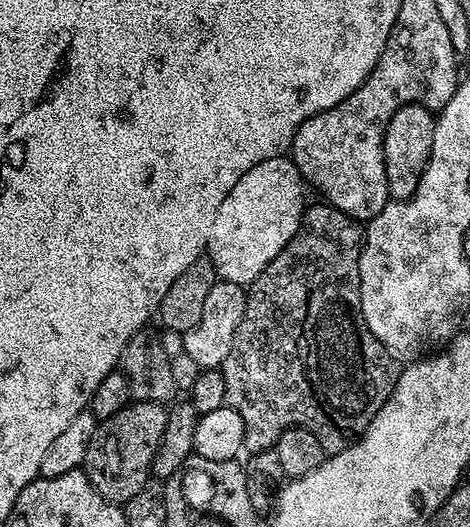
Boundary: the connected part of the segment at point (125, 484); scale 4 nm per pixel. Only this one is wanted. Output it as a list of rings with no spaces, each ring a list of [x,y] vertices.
[[[131,401],[116,416],[98,423],[97,435],[88,444],[84,472],[88,480],[109,502],[124,504],[151,481],[156,448],[164,436],[168,410],[161,402]]]

